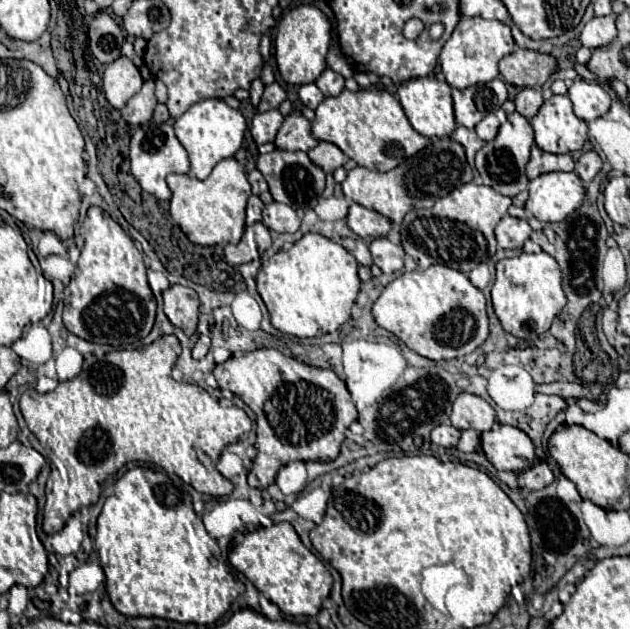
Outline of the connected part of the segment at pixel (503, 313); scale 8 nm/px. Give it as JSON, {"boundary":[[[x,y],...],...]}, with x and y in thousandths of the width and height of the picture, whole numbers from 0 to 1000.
{"boundary":[[[822,404],[797,410],[787,420],[787,448],[781,455],[781,486],[803,528],[832,541],[851,541],[870,528],[879,506],[898,486],[898,467],[892,461],[892,432],[886,417],[867,404]]]}

